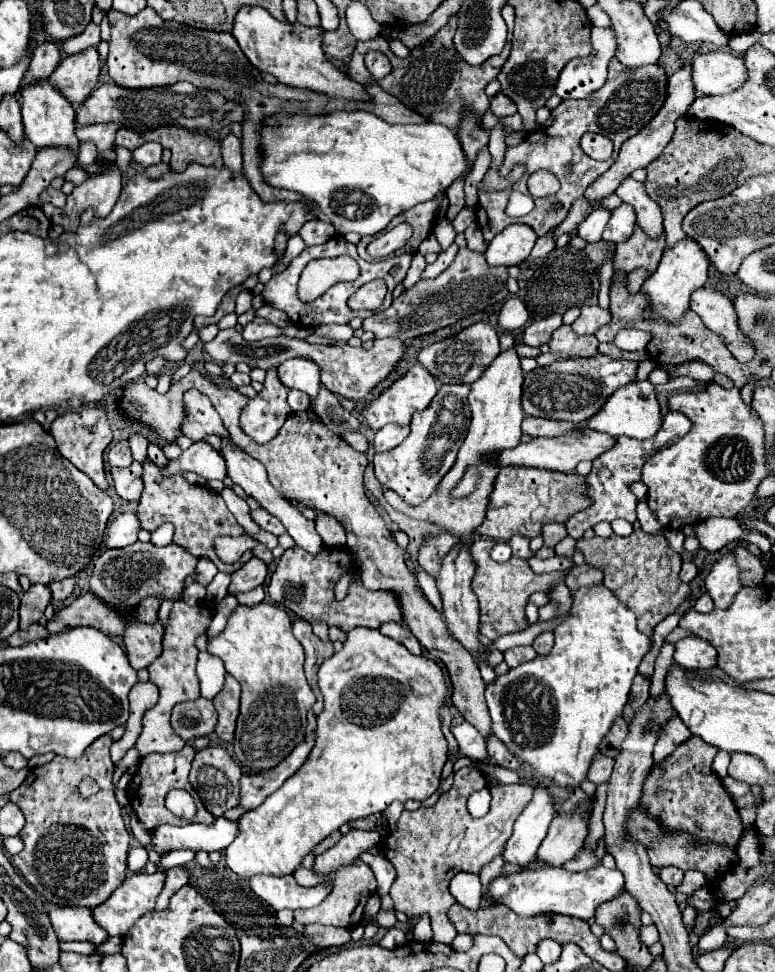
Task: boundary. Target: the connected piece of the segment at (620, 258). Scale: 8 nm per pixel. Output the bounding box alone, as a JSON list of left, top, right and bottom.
[613,227,665,273]

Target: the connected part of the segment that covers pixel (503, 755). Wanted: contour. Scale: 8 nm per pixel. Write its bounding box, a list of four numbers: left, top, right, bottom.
[487,735,519,771]

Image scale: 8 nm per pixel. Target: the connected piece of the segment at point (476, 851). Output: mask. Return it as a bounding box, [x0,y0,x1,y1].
[379,767,533,944]

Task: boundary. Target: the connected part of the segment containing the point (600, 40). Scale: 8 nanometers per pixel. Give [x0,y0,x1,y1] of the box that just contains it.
[555,27,617,99]

